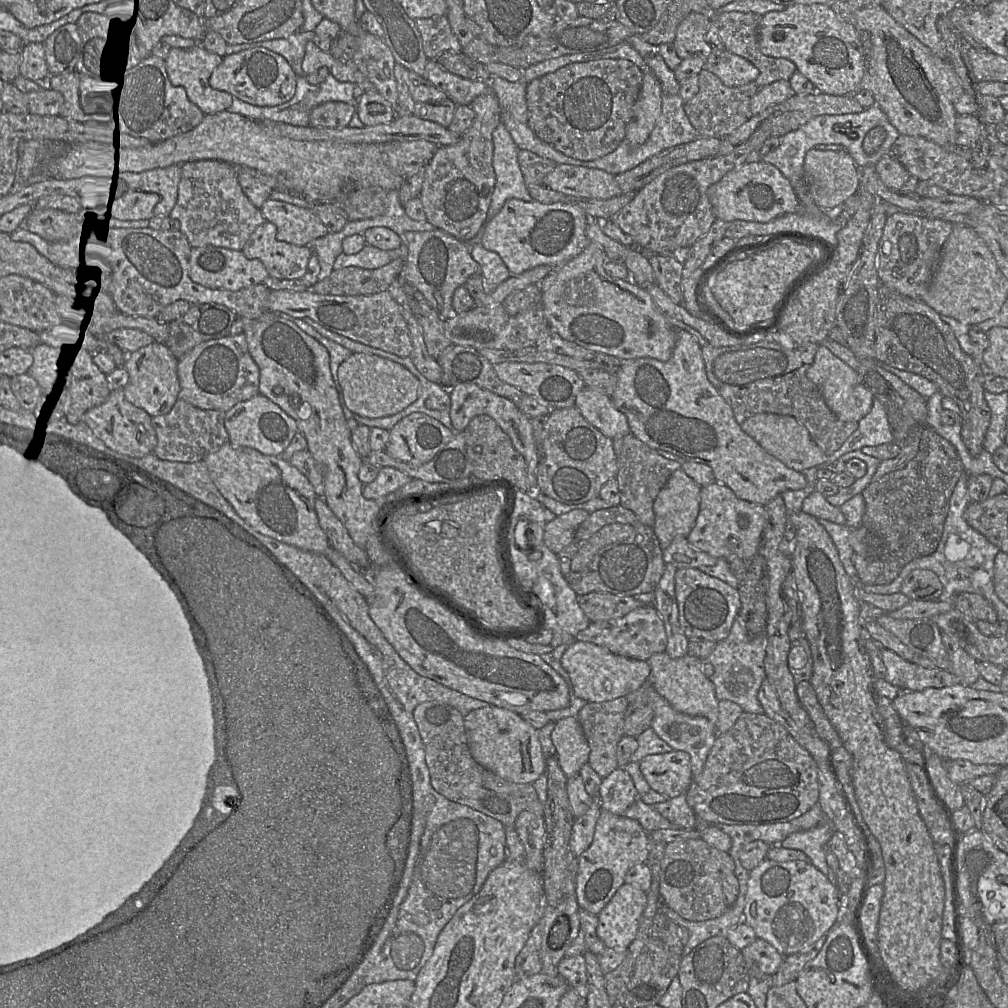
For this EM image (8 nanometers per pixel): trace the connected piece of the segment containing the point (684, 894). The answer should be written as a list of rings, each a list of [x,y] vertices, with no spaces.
[[[701,838],[685,839],[666,844],[660,865],[662,903],[689,921],[718,918],[729,907],[722,888],[722,878],[734,873],[735,863],[728,852],[718,850]]]

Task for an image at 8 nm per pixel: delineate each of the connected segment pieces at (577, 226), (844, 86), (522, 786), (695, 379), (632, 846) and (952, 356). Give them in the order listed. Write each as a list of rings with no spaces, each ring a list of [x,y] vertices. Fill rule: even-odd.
[[[511,198],[493,218],[486,222],[482,229],[480,244],[485,249],[498,253],[511,275],[520,275],[541,265],[558,268],[579,255],[589,243],[586,236],[587,224],[588,215],[578,206],[564,202],[544,204],[535,200],[525,202]]]
[[[795,4],[783,11],[771,11],[761,18],[758,44],[760,51],[775,58],[792,61],[797,71],[809,79],[816,92],[854,95],[866,69],[860,37],[856,29],[840,19],[829,5]]]
[[[427,701],[415,707],[413,717],[425,745],[430,781],[438,793],[499,820],[505,827],[515,827],[518,815],[525,810],[544,816],[544,805],[532,783],[507,781],[474,760],[467,742],[464,717],[457,709],[440,701]]]
[[[677,329],[675,347],[667,362],[653,358],[622,361],[611,399],[616,409],[626,416],[631,433],[654,450],[676,455],[680,464],[685,461],[707,464],[713,470],[715,481],[730,488],[738,498],[754,504],[765,505],[786,490],[804,489],[807,480],[802,472],[786,466],[741,429],[730,405],[707,378],[701,348],[692,334]]]
[[[601,809],[595,826],[593,841],[581,855],[576,874],[578,905],[598,915],[625,883],[627,871],[638,863],[646,863],[649,856],[649,834],[634,819]]]
[[[881,284],[876,308],[876,330],[874,357],[899,370],[923,376],[933,382],[944,397],[953,399],[960,409],[961,438],[971,456],[978,456],[984,450],[984,439],[990,424],[991,411],[984,397],[983,377],[986,372],[971,355],[961,348],[950,326],[941,319],[925,301],[904,296]]]

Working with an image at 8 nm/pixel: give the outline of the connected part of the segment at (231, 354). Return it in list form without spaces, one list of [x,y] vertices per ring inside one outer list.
[[[244,333],[201,343],[178,360],[179,399],[201,409],[227,412],[239,402],[259,394],[259,367],[251,357]]]

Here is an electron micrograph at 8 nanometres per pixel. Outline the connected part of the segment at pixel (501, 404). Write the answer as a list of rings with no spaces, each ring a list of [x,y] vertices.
[[[460,383],[449,389],[451,407],[450,418],[454,428],[458,432],[464,431],[470,421],[481,414],[493,418],[501,429],[510,437],[514,448],[524,457],[529,471],[530,491],[536,490],[536,468],[539,463],[539,455],[533,435],[531,419],[526,416],[519,407],[508,398],[497,395],[489,390],[480,388],[471,383]]]

